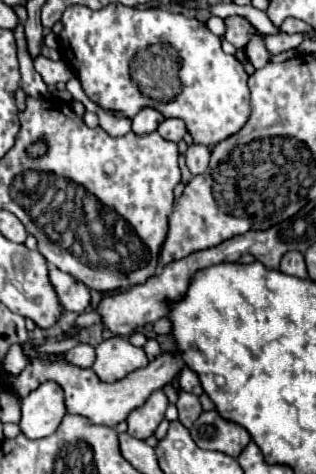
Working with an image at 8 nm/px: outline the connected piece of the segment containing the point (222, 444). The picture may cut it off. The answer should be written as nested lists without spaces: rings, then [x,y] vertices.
[[[216,411],[202,413],[194,421],[190,435],[198,447],[222,451],[230,457],[238,457],[240,451],[250,443],[250,433],[244,427],[224,421]]]

